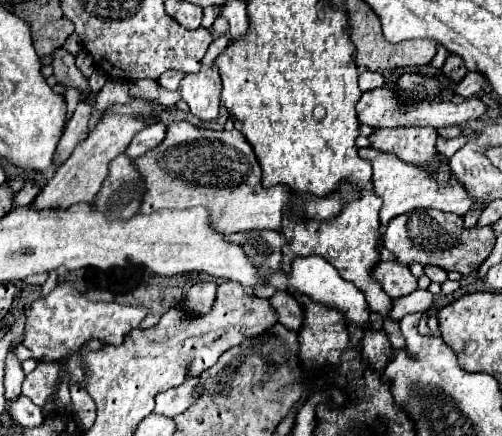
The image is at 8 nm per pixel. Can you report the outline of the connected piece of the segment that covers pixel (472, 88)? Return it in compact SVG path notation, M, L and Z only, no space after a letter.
M468 72L468 74L464 76L464 80L458 84L456 94L464 96L464 98L470 98L470 96L478 94L478 92L482 90L484 84L486 84L484 74L480 74L480 72Z

